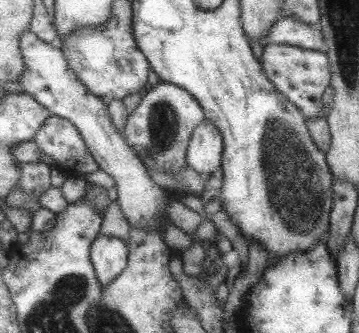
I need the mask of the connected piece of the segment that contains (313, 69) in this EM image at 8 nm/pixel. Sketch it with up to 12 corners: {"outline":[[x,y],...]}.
{"outline":[[286,43],[258,50],[265,77],[306,118],[323,111],[328,55]]}

